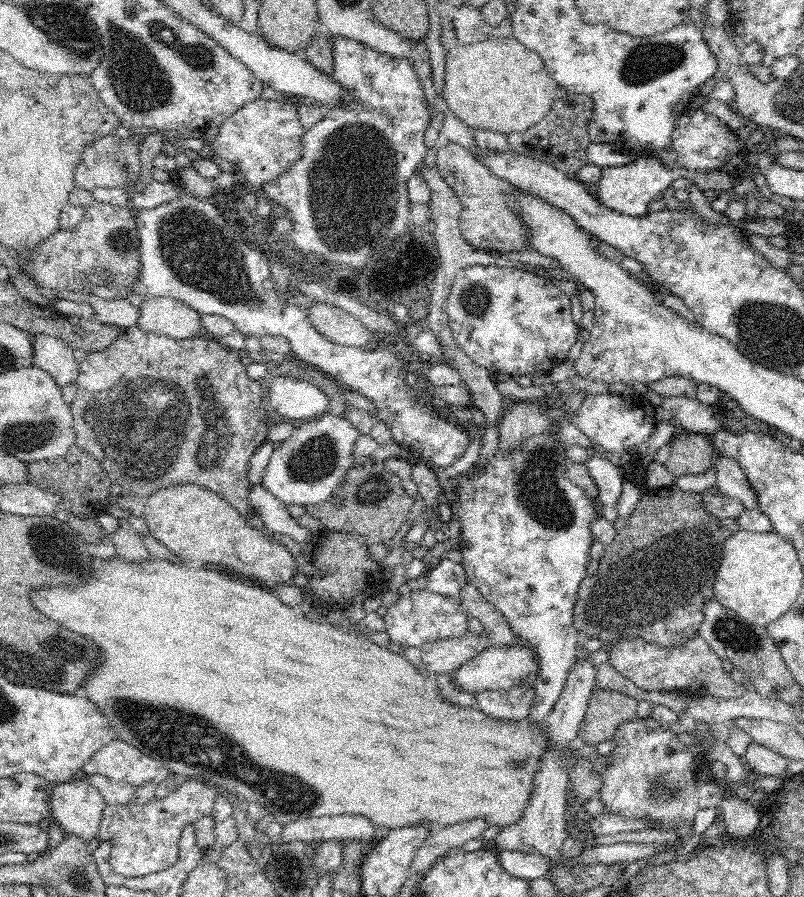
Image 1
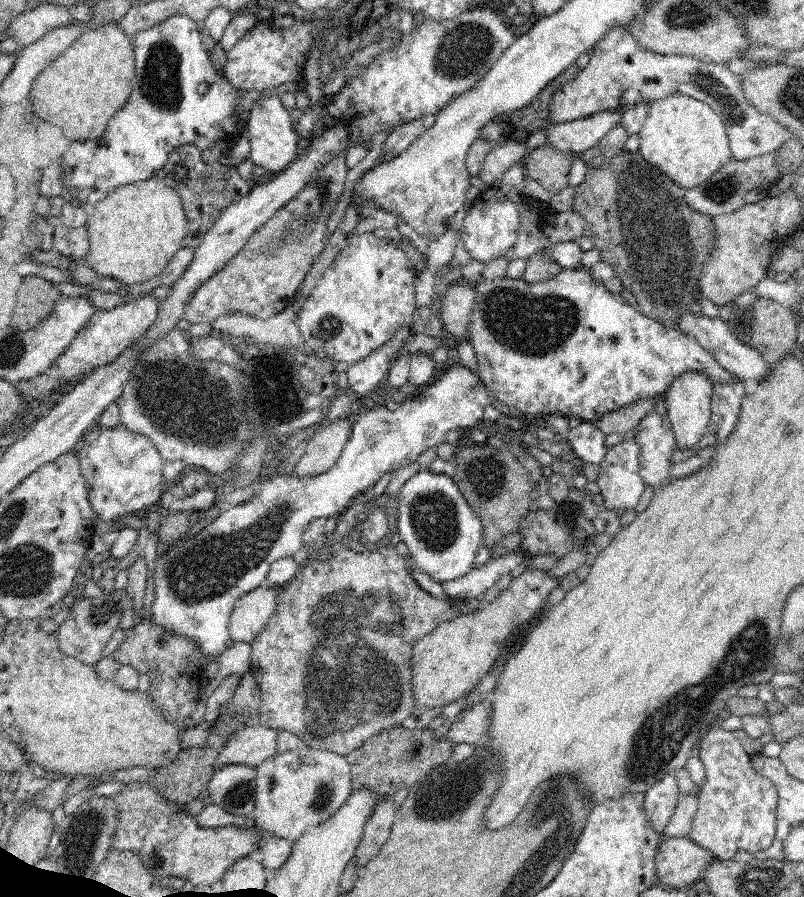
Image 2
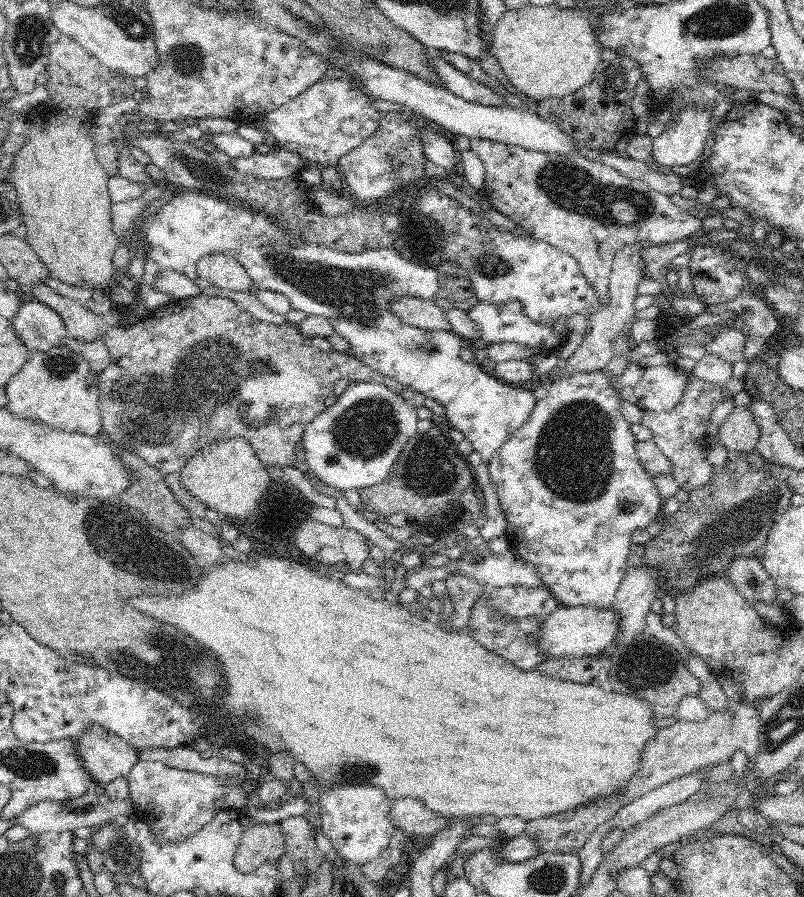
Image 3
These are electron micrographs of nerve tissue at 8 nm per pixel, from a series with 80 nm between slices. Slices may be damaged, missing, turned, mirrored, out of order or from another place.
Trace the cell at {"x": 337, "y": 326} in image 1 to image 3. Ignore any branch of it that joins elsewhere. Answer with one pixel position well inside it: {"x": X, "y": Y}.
{"x": 423, "y": 314}

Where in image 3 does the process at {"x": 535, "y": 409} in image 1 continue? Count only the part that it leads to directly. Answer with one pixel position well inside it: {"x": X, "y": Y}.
{"x": 605, "y": 325}

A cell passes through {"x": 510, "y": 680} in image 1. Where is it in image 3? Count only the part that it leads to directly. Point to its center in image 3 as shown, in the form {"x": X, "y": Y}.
{"x": 583, "y": 631}

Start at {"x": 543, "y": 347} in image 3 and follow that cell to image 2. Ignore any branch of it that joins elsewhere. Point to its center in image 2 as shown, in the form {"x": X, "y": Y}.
{"x": 364, "y": 375}

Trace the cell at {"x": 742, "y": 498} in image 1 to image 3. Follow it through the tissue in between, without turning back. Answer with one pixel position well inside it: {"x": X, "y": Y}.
{"x": 775, "y": 446}

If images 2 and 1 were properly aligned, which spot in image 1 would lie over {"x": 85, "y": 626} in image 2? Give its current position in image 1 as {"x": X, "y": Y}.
{"x": 110, "y": 158}

